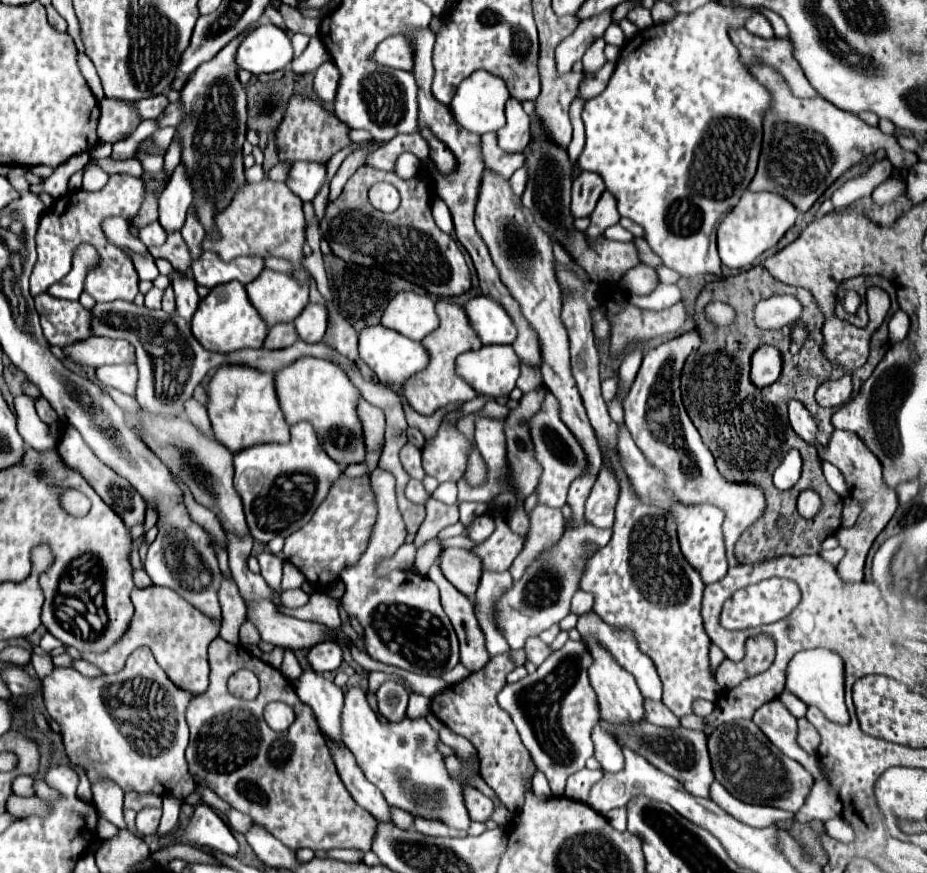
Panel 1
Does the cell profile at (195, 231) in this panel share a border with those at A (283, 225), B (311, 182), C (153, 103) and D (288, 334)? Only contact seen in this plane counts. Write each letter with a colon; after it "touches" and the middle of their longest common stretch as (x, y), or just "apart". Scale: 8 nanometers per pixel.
A: touches (202, 242)
B: apart
C: apart
D: apart

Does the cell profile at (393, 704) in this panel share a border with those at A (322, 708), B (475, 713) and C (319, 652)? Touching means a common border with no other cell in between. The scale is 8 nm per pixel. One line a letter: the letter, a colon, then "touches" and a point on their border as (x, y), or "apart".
A: apart
B: apart
C: apart

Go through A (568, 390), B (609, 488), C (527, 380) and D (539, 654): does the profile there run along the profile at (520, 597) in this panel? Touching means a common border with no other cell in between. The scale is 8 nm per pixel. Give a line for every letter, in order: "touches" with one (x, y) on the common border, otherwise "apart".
A: touches (576, 526)
B: touches (597, 527)
C: apart
D: touches (527, 639)

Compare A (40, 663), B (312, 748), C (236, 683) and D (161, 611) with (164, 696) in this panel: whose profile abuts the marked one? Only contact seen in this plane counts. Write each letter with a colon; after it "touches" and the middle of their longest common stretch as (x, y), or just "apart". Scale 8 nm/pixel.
A: touches (48, 675)
B: touches (188, 742)
C: apart
D: touches (158, 665)

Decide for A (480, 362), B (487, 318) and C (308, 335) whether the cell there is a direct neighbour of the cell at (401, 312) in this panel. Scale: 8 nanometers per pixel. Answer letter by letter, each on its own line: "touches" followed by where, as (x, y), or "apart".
A: apart
B: apart
C: apart

